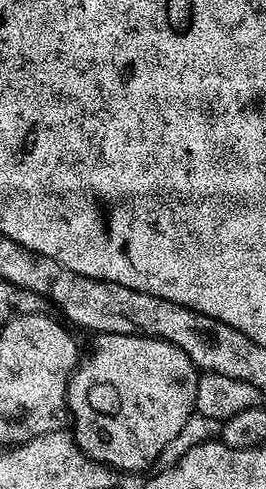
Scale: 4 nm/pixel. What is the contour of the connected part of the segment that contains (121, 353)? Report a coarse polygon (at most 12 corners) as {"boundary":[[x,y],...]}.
{"boundary":[[99,334],[67,388],[73,437],[143,470],[196,409],[181,348]]}

